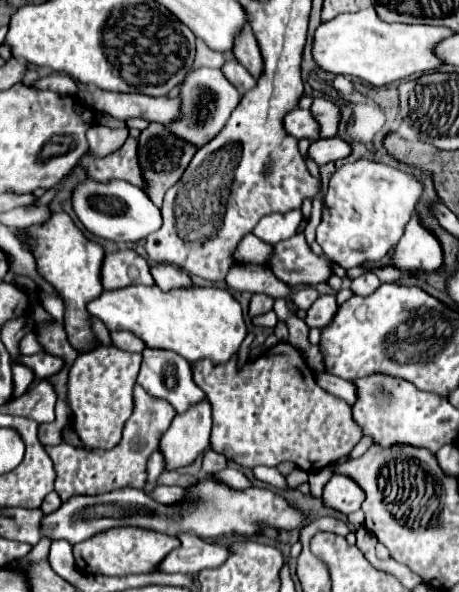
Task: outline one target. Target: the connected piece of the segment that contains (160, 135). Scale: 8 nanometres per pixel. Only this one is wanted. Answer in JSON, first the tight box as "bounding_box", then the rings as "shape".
{"bounding_box":[139,123,197,207],"shape":[[[149,123],[149,127],[141,131],[141,135],[139,135],[139,163],[141,163],[145,179],[149,181],[147,195],[157,207],[161,207],[165,191],[179,181],[181,173],[189,165],[195,151],[197,151],[197,147],[173,137],[169,131],[165,131],[165,125],[161,125],[161,123]]]}

